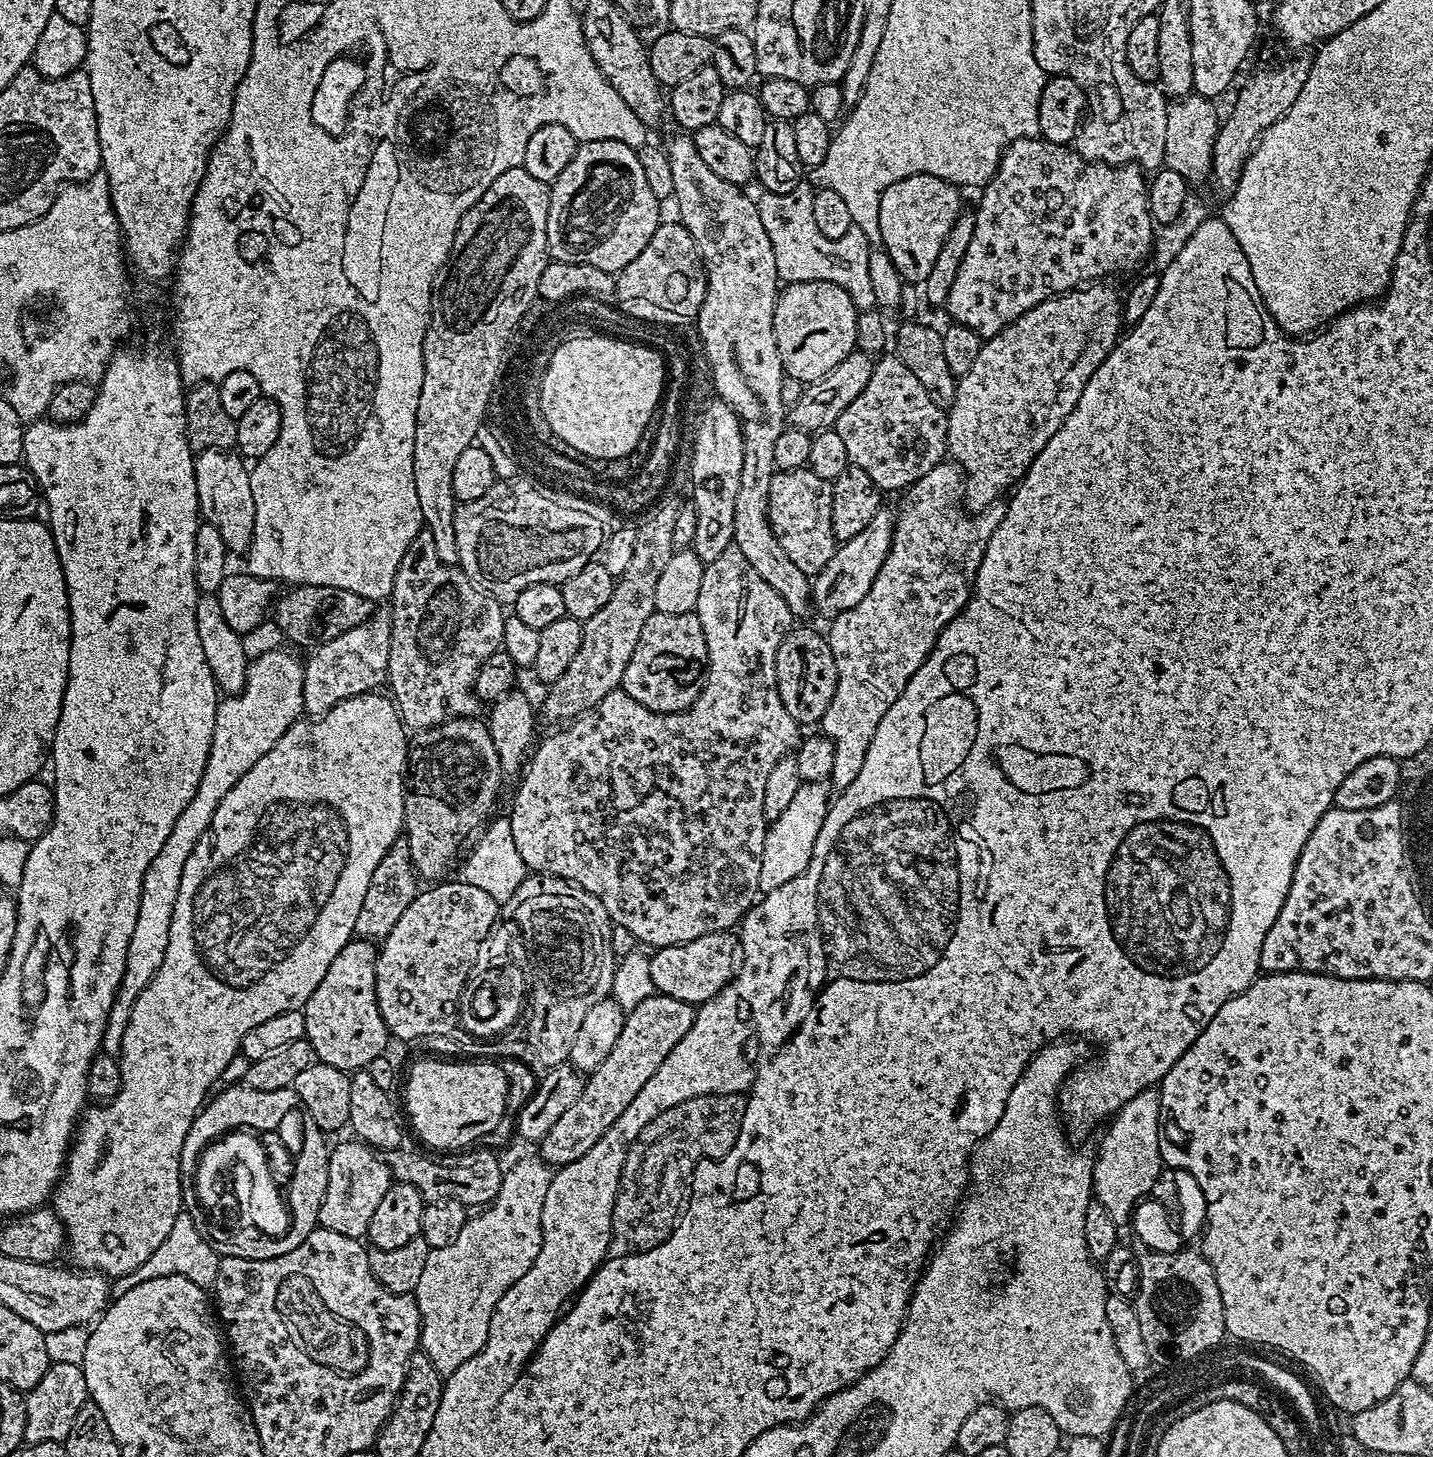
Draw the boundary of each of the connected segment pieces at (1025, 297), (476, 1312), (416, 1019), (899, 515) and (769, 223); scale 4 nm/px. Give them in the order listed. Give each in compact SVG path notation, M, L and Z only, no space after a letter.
M1027 136L1022 140L1015 140L1011 146L1007 148L1002 154L1000 159L1000 165L998 170L994 174L994 178L990 183L985 184L982 191L979 193L980 196L980 208L975 209L976 221L974 222L974 238L970 238L970 247L966 250L966 258L962 258L962 266L958 266L958 274L954 278L954 286L950 286L950 294L948 295L948 303L946 305L946 311L952 315L951 319L958 324L964 324L970 330L974 330L980 337L987 338L998 334L1006 326L1010 326L1018 318L1022 318L1022 314L1026 314L1026 310L1030 310L1034 306L1038 306L1042 302L1052 299L1053 296L1060 295L1061 292L1070 292L1074 288L1079 288L1081 286L1087 285L1089 282L1099 281L1101 278L1112 278L1115 272L1132 272L1148 255L1152 252L1152 228L1154 229L1154 221L1150 210L1148 209L1148 180L1146 175L1144 176L1145 169L1141 165L1133 162L1130 164L1121 164L1119 166L1113 166L1110 164L1102 164L1099 162L1093 162L1091 160L1084 160L1076 153L1075 147L1069 146L1067 144L1055 144L1049 140L1043 138L1037 138L1034 136Z
M536 1154L507 1165L496 1199L481 1211L484 1213L469 1218L450 1246L429 1251L414 1295L420 1311L420 1348L442 1374L458 1370L462 1362L474 1358L474 1354L482 1350L490 1334L490 1318L498 1306L498 1298L534 1266L534 1258L538 1258L542 1246L542 1205L546 1202L546 1190L550 1190L553 1175L549 1164Z
M436 882L431 886L425 887L428 888L425 892L424 889L417 891L414 902L410 902L410 906L406 906L406 910L402 913L402 918L398 918L398 923L394 926L394 930L390 930L390 934L378 948L376 958L376 997L378 998L378 1006L389 1033L400 1042L405 1036L420 1035L420 1033L424 1032L436 1032L436 1029L441 1029L441 1027L447 1028L447 1023L451 1023L451 1018L453 1018L453 1001L456 1000L456 991L459 991L460 982L464 979L468 966L473 964L475 960L478 960L479 947L488 938L488 932L498 920L498 904L485 891L465 882L458 882L458 884L448 883Z
M955 462L934 466L930 474L922 474L922 478L911 484L900 498L900 512L898 508L892 526L892 545L886 554L886 562L882 562L882 570L878 570L878 578L874 578L874 586L870 586L866 598L862 598L858 606L835 616L829 623L832 625L826 628L830 654L834 654L834 666L838 666L838 686L818 728L834 746L830 784L836 790L850 786L850 782L858 778L866 750L870 750L870 742L874 742L878 722L882 722L886 710L890 710L902 690L906 690L906 682L914 678L918 666L926 662L944 627L972 599L972 587L982 554L986 554L986 542L990 542L990 534L998 530L998 522L1002 522L1008 509L1004 502L973 513L962 506L962 473Z
M802 182L790 190L790 194L774 194L764 192L758 200L762 214L762 226L766 226L766 234L770 234L770 242L774 246L774 262L776 274L781 281L788 284L825 280L831 284L842 286L846 294L854 302L857 310L875 309L874 289L870 283L869 243L864 232L853 227L842 234L842 238L831 240L818 231L814 223L813 185Z

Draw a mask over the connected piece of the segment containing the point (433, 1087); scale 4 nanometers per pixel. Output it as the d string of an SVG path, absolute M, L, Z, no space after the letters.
M424 1058L424 1059L428 1059L428 1060L416 1060L413 1062L412 1069L410 1069L408 1072L408 1081L406 1081L404 1084L404 1104L403 1104L403 1100L402 1100L402 1108L403 1108L403 1111L406 1113L407 1119L410 1121L411 1131L413 1128L413 1130L416 1131L417 1134L420 1135L421 1138L424 1139L425 1142L429 1144L429 1146L427 1145L427 1147L429 1149L432 1149L432 1148L464 1148L464 1147L465 1147L464 1149L467 1149L469 1146L472 1146L472 1145L467 1146L467 1144L472 1144L475 1142L475 1140L483 1141L485 1139L485 1137L487 1137L488 1132L490 1130L494 1130L494 1126L498 1126L498 1122L502 1118L502 1114L504 1113L504 1107L506 1106L506 1098L508 1097L508 1079L506 1078L506 1074L504 1073L503 1067L501 1067L501 1065L499 1063L489 1062L487 1059L484 1059L484 1058Z

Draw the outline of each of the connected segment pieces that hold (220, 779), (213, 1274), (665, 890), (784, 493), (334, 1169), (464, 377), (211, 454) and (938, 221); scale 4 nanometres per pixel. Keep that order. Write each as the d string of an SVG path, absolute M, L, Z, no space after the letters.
M284 651L264 652L255 657L248 665L244 689L236 695L225 695L217 703L214 734L210 742L205 769L202 770L198 788L194 790L194 798L190 798L190 802L186 802L186 810L182 810L182 814L178 814L178 818L174 822L174 830L170 830L170 838L166 838L166 842L162 842L162 850L158 850L158 854L154 854L154 862L150 862L150 866L146 866L146 874L142 878L138 922L134 934L130 934L130 946L126 946L125 970L116 991L116 997L110 1006L108 1027L104 1030L102 1050L106 1054L119 1057L123 1028L130 1018L130 1010L134 1006L138 994L142 994L144 987L154 978L158 966L162 966L162 958L166 958L166 942L170 942L170 922L174 918L174 902L178 902L178 886L182 882L182 866L186 866L186 858L190 858L190 850L194 850L198 838L202 838L202 834L210 826L210 822L214 818L214 810L218 810L222 798L226 798L226 794L230 794L230 790L234 790L234 782L238 782L238 778L242 778L242 774L246 774L246 770L250 770L250 766L254 766L254 762L258 762L258 758L262 758L262 754L266 754L266 750L270 750L270 746L274 746L274 742L278 742L278 738L282 738L282 734L291 724L295 724L297 720L301 719L304 712L304 703L302 702L304 664L301 661L296 661L290 653Z
M180 1211L178 1218L174 1218L174 1226L170 1229L170 1234L166 1234L166 1239L138 1270L134 1270L125 1276L117 1276L111 1281L110 1292L113 1297L126 1294L126 1290L134 1290L134 1286L142 1282L150 1282L150 1278L166 1278L167 1276L181 1276L190 1278L194 1286L205 1290L211 1289L218 1278L218 1266L220 1265L221 1253L212 1249L211 1239L208 1236L198 1234L198 1226L194 1226L194 1218L190 1214Z
M735 546L722 550L714 562L710 562L702 574L702 590L698 590L698 602L695 606L696 617L702 622L702 634L706 634L708 650L708 666L704 673L704 685L695 702L681 712L655 712L642 702L634 702L630 694L617 690L606 694L602 702L598 702L588 712L565 723L557 732L552 732L544 741L535 745L522 775L520 785L516 788L516 797L512 800L512 812L508 816L514 834L514 843L522 862L528 870L545 876L557 876L577 884L582 890L594 894L602 906L606 906L606 914L613 925L626 926L627 930L641 945L649 944L655 950L694 942L694 938L702 938L702 934L727 932L735 929L743 920L748 909L757 903L761 895L760 879L762 878L762 846L766 842L770 821L764 816L762 798L766 798L766 778L770 778L770 770L781 758L789 755L802 739L801 729L786 714L786 706L782 706L782 698L776 685L776 659L778 646L782 638L793 627L794 617L782 602L769 583L746 562L742 550Z
M805 466L798 470L777 470L770 482L770 502L768 517L774 530L774 538L778 538L778 546L786 550L786 554L810 578L816 577L834 558L838 542L834 538L834 522L830 522L830 506L832 505L832 481L818 478Z
M348 1138L345 1144L333 1147L328 1154L326 1194L320 1207L319 1227L334 1230L334 1234L346 1234L355 1240L367 1237L370 1218L393 1182L388 1161L377 1149L355 1138Z
M522 166L514 170L506 170L506 174L502 174L502 178L494 178L490 190L486 190L486 194L482 194L482 198L478 198L478 202L474 202L474 206L462 218L450 254L444 265L438 270L432 283L432 317L428 320L428 329L422 342L424 373L422 374L422 394L418 394L418 414L416 415L416 429L414 430L414 490L418 490L424 528L434 536L435 551L438 558L446 564L459 565L460 562L458 538L454 538L454 514L458 507L458 501L454 494L454 466L457 464L462 450L466 450L476 443L479 424L483 421L480 416L486 412L484 401L490 402L488 389L493 389L497 378L501 375L496 370L499 368L500 348L503 348L503 341L511 340L517 335L520 323L528 308L538 300L538 278L542 278L542 270L546 270L546 266L550 262L548 239L546 238L549 191L549 185L545 181L534 178Z
M205 448L195 453L194 459L201 517L222 534L222 542L229 553L247 553L252 541L254 496L250 494L250 468L245 457L235 450Z
M930 174L902 178L902 182L894 182L894 186L882 194L878 206L882 247L888 253L890 262L898 266L898 274L904 281L922 282L926 274L930 274L930 266L934 258L938 258L938 250L942 250L946 234L950 234L950 226L954 226L962 210L960 195L962 192L957 185Z

